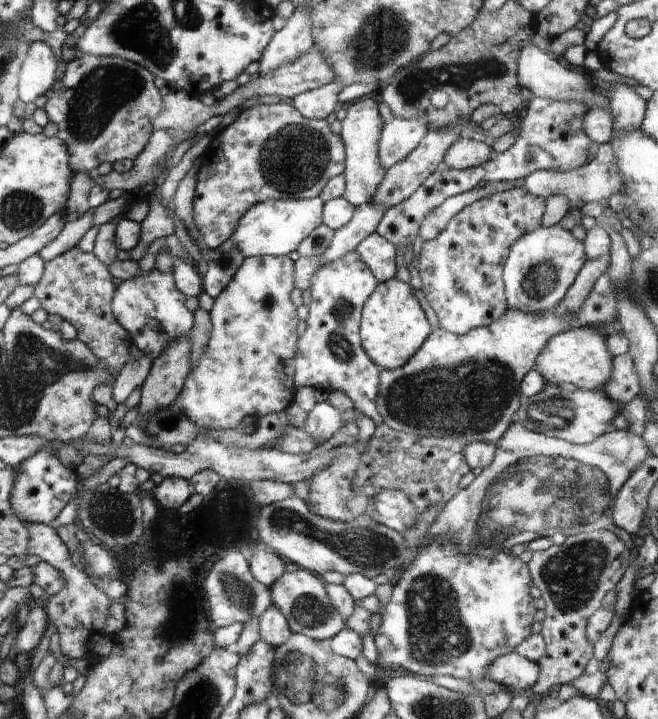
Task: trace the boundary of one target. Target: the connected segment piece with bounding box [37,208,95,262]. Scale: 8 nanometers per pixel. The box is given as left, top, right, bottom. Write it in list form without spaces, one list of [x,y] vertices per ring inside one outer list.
[[[88,209],[79,219],[67,221],[60,234],[37,252],[44,262],[51,261],[64,251],[77,246],[84,233],[93,225],[92,219],[95,209]]]

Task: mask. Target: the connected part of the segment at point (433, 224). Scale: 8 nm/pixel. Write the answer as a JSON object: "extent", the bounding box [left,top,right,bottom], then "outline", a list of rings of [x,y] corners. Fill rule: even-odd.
{"extent":[419,181,514,241],"outline":[[[494,181],[488,183],[486,186],[478,186],[461,195],[447,198],[439,207],[436,207],[436,210],[433,210],[423,219],[420,223],[419,235],[425,241],[431,241],[447,228],[450,219],[463,208],[466,208],[466,206],[472,204],[474,201],[510,190],[512,187],[514,187],[514,182],[512,181]]]}

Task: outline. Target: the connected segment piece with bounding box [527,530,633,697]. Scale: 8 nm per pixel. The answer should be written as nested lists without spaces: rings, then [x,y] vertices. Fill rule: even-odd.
[[[595,530],[588,531],[583,533],[576,533],[575,535],[568,535],[565,539],[565,542],[561,545],[552,545],[550,548],[547,548],[543,551],[533,552],[531,560],[527,563],[527,567],[529,573],[531,574],[533,585],[538,587],[538,590],[541,592],[542,600],[545,602],[545,606],[543,611],[545,612],[544,620],[541,622],[542,630],[541,635],[546,643],[545,655],[539,658],[537,662],[539,664],[539,679],[533,684],[530,689],[530,693],[541,694],[542,697],[547,697],[551,695],[553,692],[562,686],[562,684],[568,684],[572,682],[575,678],[578,678],[582,673],[585,672],[586,664],[588,664],[588,660],[593,657],[593,644],[588,640],[586,634],[587,622],[590,616],[594,614],[600,607],[602,602],[602,598],[606,596],[607,592],[614,589],[615,586],[620,582],[620,579],[624,576],[625,570],[629,567],[633,557],[633,550],[630,550],[626,547],[626,544],[620,537],[618,537],[611,530]]]

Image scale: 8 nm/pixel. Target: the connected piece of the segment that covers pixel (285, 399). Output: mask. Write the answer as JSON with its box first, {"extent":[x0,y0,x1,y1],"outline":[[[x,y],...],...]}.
{"extent":[173,255,299,431],"outline":[[[264,255],[261,257],[246,257],[242,266],[236,271],[232,280],[226,285],[226,288],[220,293],[220,296],[215,298],[214,306],[210,310],[212,330],[206,350],[201,356],[199,363],[195,367],[191,367],[184,381],[182,390],[178,394],[177,399],[173,404],[173,408],[184,414],[194,424],[206,429],[213,429],[214,431],[223,431],[226,429],[238,428],[238,424],[244,420],[245,416],[266,416],[268,413],[275,412],[276,414],[285,412],[289,405],[293,402],[295,390],[297,386],[294,382],[294,357],[297,352],[297,341],[299,340],[296,333],[298,326],[298,315],[296,307],[290,299],[290,293],[295,288],[295,268],[294,261],[288,255],[281,257],[273,257],[272,255]]]}

